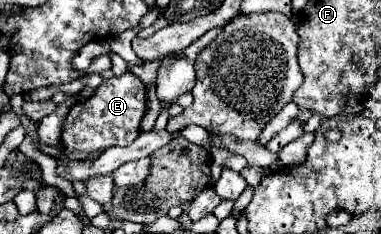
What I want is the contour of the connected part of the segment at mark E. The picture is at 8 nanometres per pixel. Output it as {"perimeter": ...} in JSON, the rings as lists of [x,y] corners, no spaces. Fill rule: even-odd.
{"perimeter":[[[125,73],[121,77],[105,79],[103,85],[85,101],[79,101],[71,107],[65,125],[61,141],[67,147],[67,151],[85,151],[85,153],[103,153],[107,147],[119,145],[127,147],[131,145],[141,129],[141,119],[147,109],[147,87],[135,77],[133,73]]]}

